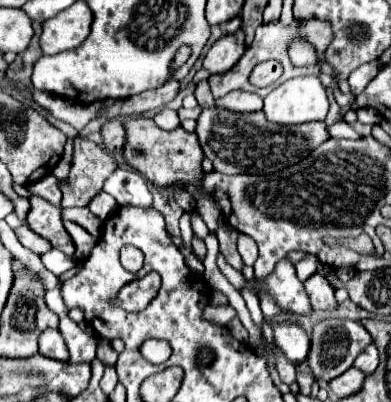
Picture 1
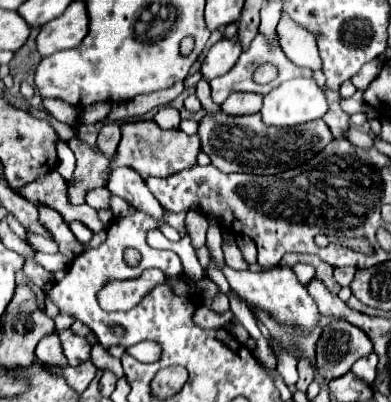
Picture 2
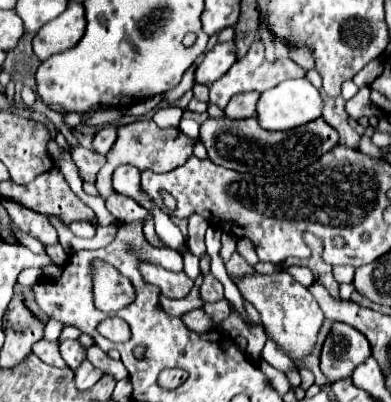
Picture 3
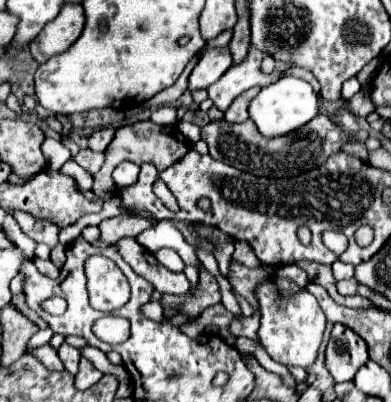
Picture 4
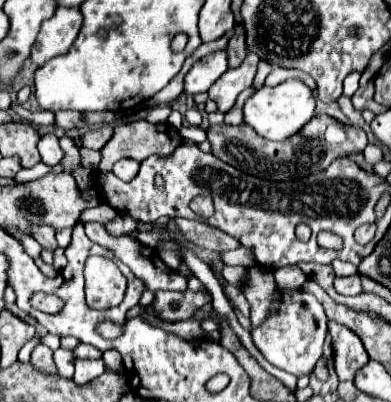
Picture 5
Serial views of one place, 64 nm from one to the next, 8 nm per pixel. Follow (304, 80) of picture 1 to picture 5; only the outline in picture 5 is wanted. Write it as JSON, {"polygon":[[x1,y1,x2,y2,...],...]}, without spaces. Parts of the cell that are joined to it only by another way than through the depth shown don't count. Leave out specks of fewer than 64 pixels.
{"polygon":[[286,80,278,86,262,86,256,90,244,104,244,122,252,126,266,140,286,140,296,134,312,116,314,116,316,100,312,90,300,80]]}

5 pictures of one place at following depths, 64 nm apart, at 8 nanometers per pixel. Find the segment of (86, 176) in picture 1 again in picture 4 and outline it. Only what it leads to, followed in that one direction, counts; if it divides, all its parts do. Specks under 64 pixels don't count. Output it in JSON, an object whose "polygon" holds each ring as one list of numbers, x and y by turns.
{"polygon":[[84,148,78,152,78,156,74,158,82,168,86,168,88,172,96,174,104,162,104,154,102,152,92,152,90,148]]}

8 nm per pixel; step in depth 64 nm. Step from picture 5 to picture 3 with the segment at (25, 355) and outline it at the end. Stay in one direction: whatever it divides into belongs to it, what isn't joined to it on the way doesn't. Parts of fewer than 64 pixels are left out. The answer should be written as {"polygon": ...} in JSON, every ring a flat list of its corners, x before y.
{"polygon":[[49,319,45,329,43,339,54,341,57,340,63,330,62,324,56,320]]}

